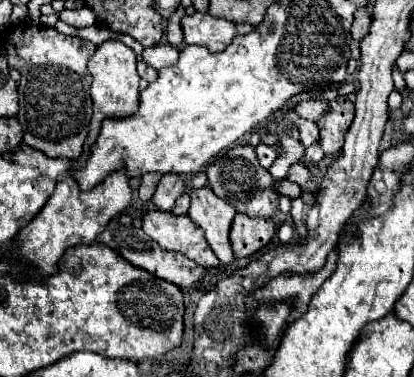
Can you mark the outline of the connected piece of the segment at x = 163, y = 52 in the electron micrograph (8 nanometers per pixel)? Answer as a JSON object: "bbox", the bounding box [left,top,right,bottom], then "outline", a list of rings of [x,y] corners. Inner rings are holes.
{"bbox":[142,44,178,70],"outline":[[[156,44],[150,48],[144,48],[142,52],[142,60],[150,66],[154,66],[156,70],[164,68],[164,66],[172,66],[178,62],[178,48],[170,46],[170,44]]]}

